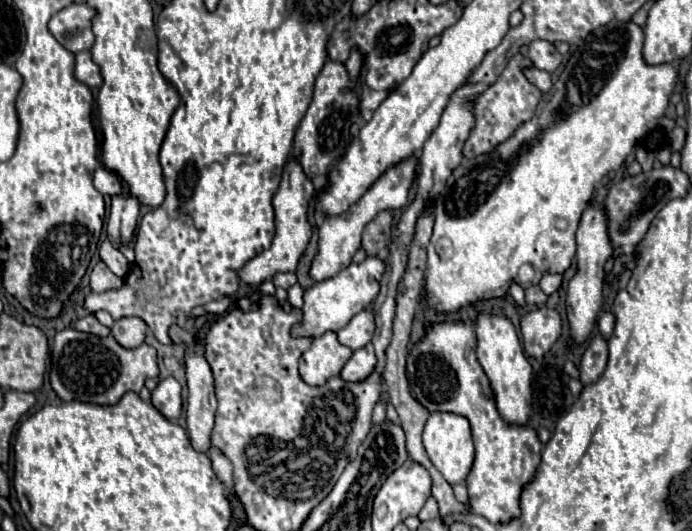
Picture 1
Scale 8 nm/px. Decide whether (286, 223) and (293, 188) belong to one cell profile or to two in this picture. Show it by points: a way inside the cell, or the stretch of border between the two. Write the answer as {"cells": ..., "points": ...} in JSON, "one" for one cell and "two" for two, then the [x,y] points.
{"cells":"one","points":[[281,215]]}

